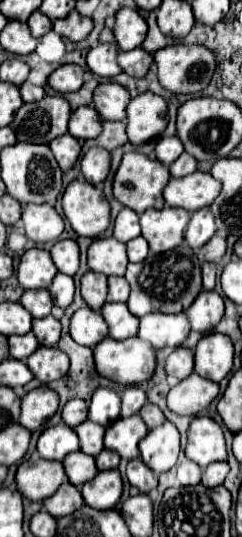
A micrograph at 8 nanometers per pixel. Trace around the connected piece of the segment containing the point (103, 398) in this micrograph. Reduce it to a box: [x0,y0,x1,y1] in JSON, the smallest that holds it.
[88,388,120,426]

